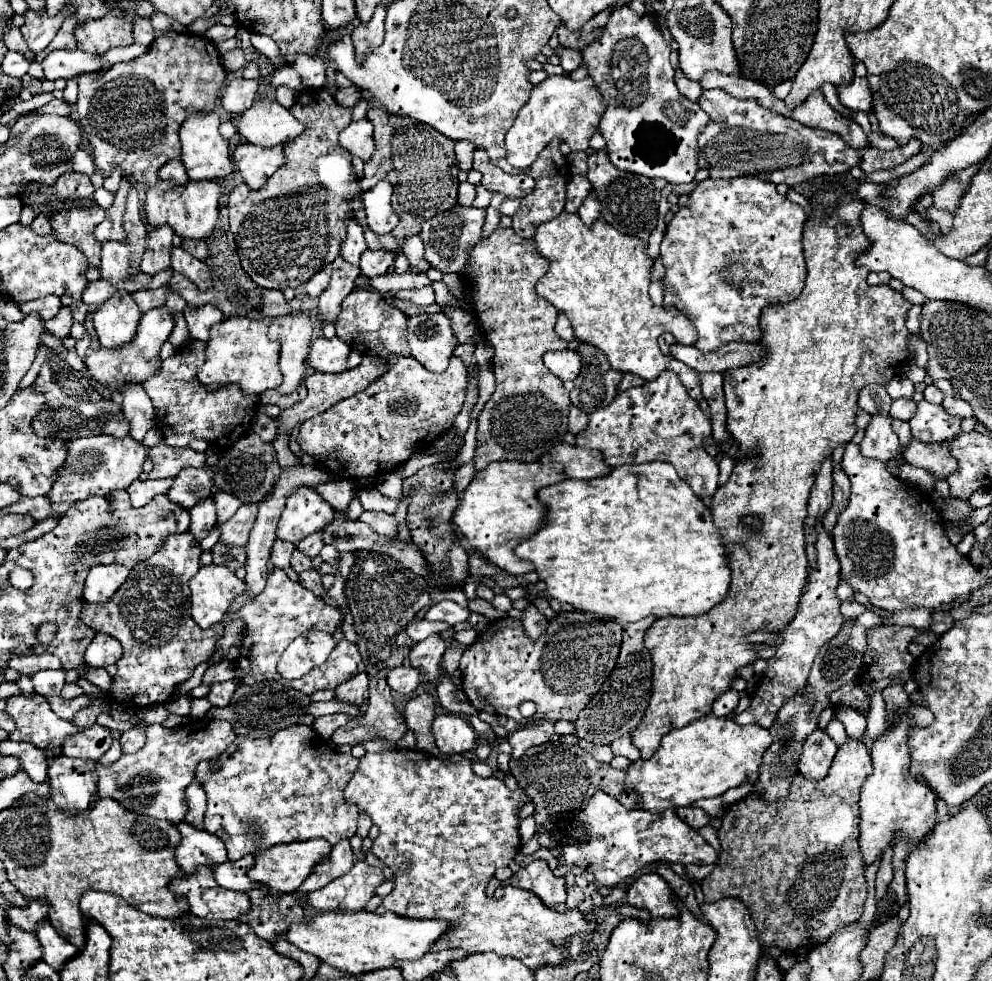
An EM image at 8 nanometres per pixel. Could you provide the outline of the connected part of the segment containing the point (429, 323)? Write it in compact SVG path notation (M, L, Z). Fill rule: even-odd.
M445 313L415 315L407 321L407 339L411 357L415 357L425 369L443 373L453 357L459 341L451 331L451 319Z

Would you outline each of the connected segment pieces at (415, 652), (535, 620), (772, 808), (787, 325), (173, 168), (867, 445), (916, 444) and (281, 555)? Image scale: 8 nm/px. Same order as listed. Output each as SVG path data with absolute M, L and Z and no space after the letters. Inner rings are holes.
M431 635L425 641L413 645L413 649L409 651L409 661L411 661L411 667L421 669L425 673L427 683L439 685L441 677L447 675L441 665L443 653L445 653L443 639L439 635Z
M529 605L529 607L523 611L523 627L525 627L525 631L529 633L529 637L537 639L537 637L543 633L543 629L547 627L547 619L535 609L535 605Z
M849 739L843 747L839 747L835 761L829 769L827 779L823 781L807 781L807 777L799 775L795 777L793 785L791 785L791 793L787 795L787 801L763 801L761 797L755 795L747 795L745 799L741 799L735 805L729 805L725 815L723 815L723 825L719 829L719 841L721 841L721 851L719 851L719 861L715 865L715 869L701 881L701 889L705 895L705 901L719 901L725 897L735 897L739 901L745 903L745 907L749 909L749 915L753 917L755 925L757 925L757 937L761 941L763 947L779 947L785 953L795 955L797 949L803 953L809 953L809 949L821 945L827 941L827 937L831 937L835 931L839 931L843 925L851 925L855 923L861 915L863 915L863 907L865 907L865 899L867 899L867 883L863 877L863 857L859 851L859 821L861 821L861 813L859 813L859 791L863 781L871 775L871 755L867 751L867 747L861 741Z
M817 189L815 195L811 197L811 205L813 205L813 211L811 211L811 217L809 221L805 223L805 229L803 229L803 253L805 253L805 263L807 263L807 279L805 279L805 287L801 291L801 295L783 305L769 305L767 309L763 309L763 315L761 315L761 327L765 331L761 343L765 345L767 349L767 357L759 363L751 363L747 367L737 367L737 369L729 369L723 373L725 377L725 399L727 399L727 431L731 433L731 437L735 437L735 441L739 443L741 447L741 459L735 463L735 469L731 473L731 479L727 481L727 485L719 487L713 495L713 503L711 503L711 513L713 513L713 521L715 525L719 527L721 531L721 537L729 549L729 561L731 561L731 571L733 571L733 581L731 581L731 589L729 589L729 595L725 597L723 603L719 603L715 609L711 609L711 613L705 613L703 617L665 617L665 619L657 619L651 629L645 633L645 647L647 651L651 653L651 661L653 661L653 691L651 691L651 699L649 699L649 707L645 709L645 715L641 719L641 723L637 725L637 729L631 733L631 741L637 749L641 749L641 759L649 759L657 747L659 747L659 741L665 733L673 731L675 727L685 727L689 721L693 719L699 719L707 713L711 713L711 705L713 701L731 689L731 683L733 679L737 677L737 671L741 667L747 667L751 665L753 661L759 659L757 651L755 651L755 643L749 643L745 637L753 631L763 631L763 633L781 633L787 623L791 623L791 619L795 617L797 613L797 605L799 605L799 597L801 597L801 591L807 583L807 553L805 553L805 517L807 517L807 501L809 501L809 495L811 495L811 489L815 485L815 475L817 471L821 469L823 461L827 457L831 457L833 449L839 447L839 445L845 445L853 439L855 431L857 431L857 425L855 425L855 415L857 415L857 399L859 399L859 391L865 387L865 385L887 385L893 377L899 377L907 371L907 361L909 361L909 351L907 351L907 341L909 341L909 331L905 327L905 317L907 317L907 311L911 309L909 301L903 299L903 295L895 289L891 289L889 285L869 285L867 283L867 269L859 269L855 265L857 257L871 247L871 241L867 239L867 235L863 233L861 225L859 225L859 217L861 217L861 211L863 211L863 201L857 199L857 197L851 197L851 193L847 191L833 191L833 189ZM829 207L835 207L835 211L831 215L827 215L825 211ZM743 515L757 515L761 517L763 521L763 527L761 529L755 529L755 527L749 527L749 525L743 525L741 517Z
M173 159L173 161L169 161L167 165L163 165L159 177L161 177L163 181L171 181L173 185L187 185L187 183L189 183L189 177L187 177L187 173L185 173L185 167L183 167L181 159Z
M873 415L869 427L865 429L865 439L861 441L861 453L869 459L889 461L899 455L899 437L891 429L891 417Z
M911 439L911 443L903 449L903 457L907 463L911 463L915 467L923 467L927 471L941 467L945 461L945 475L937 475L937 477L947 477L947 475L951 475L951 471L957 469L957 461L951 457L947 443L945 443L945 455L943 455L941 445Z
M275 539L275 545L271 549L271 563L279 569L283 569L293 581L297 581L297 573L291 569L289 565L289 559L291 559L291 553L295 551L295 545L289 543L289 541L281 541L281 539Z

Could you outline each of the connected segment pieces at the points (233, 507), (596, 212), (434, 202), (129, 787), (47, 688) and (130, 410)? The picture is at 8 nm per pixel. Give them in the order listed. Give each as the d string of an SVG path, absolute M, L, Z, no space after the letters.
M217 491L213 495L213 501L215 501L215 507L217 507L217 523L225 523L241 505L241 501L237 497L229 497L223 491Z
M595 191L583 201L583 205L581 205L581 209L579 209L579 217L581 217L581 221L585 223L585 225L593 225L597 219L601 219L601 205L599 205L599 201L597 201L597 197L595 197Z
M371 107L367 111L367 119L375 127L375 157L365 163L365 177L359 181L361 187L371 189L377 181L387 179L393 185L393 211L399 215L399 225L387 235L375 235L375 239L367 239L369 249L385 249L395 257L399 247L407 237L417 235L421 231L421 223L425 219L435 217L457 205L457 161L455 161L455 141L431 129L429 125L421 125L409 117L391 115L381 107Z
M195 719L183 727L167 729L163 725L147 727L147 743L133 755L121 755L113 765L97 763L99 797L111 797L127 811L181 823L187 815L185 789L195 781L195 767L199 761L215 761L233 741L235 731L229 721Z
M39 671L31 677L31 681L39 695L57 695L65 687L65 671Z
M125 385L123 395L123 415L129 421L129 435L137 441L143 441L145 433L155 425L155 411L151 399L145 395L141 385Z

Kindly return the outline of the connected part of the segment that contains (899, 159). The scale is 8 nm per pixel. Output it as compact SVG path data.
M721 89L703 91L699 105L711 117L705 133L699 135L699 167L707 169L713 179L735 179L753 175L775 185L787 183L791 187L821 175L845 173L855 165L861 167L865 173L893 169L923 151L923 143L915 139L893 151L881 151L875 147L863 151L851 149L839 135L831 131L805 127L799 121L761 107L755 99L737 99Z

